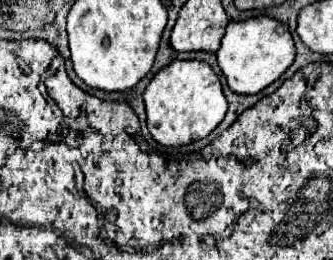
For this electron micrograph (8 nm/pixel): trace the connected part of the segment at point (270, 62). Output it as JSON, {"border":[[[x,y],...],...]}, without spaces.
{"border":[[[257,16],[241,22],[229,22],[221,48],[217,50],[219,68],[235,94],[257,94],[275,82],[293,62],[295,46],[289,28],[269,16]]]}

